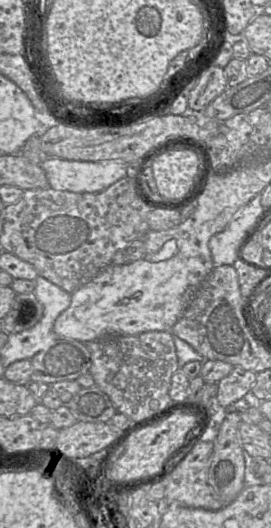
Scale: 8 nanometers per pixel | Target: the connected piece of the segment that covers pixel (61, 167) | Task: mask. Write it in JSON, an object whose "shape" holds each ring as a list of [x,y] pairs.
{"shape":[[[45,157],[40,164],[44,169],[49,187],[74,193],[98,193],[106,190],[118,180],[127,176],[128,163],[123,160],[83,161],[58,157]]]}

